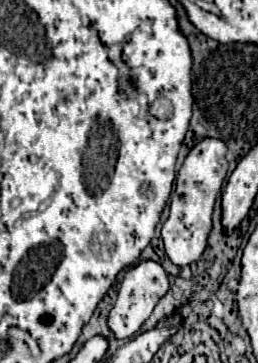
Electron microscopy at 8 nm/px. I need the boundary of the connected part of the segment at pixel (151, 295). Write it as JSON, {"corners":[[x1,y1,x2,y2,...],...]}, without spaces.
{"corners":[[139,260,135,266,131,266,125,272,125,278,118,289,117,300,107,318,107,326,115,334,115,338,119,338,119,340,131,338,141,328,141,324,149,318,149,314,152,313,167,290,169,290,169,276,159,262]]}

